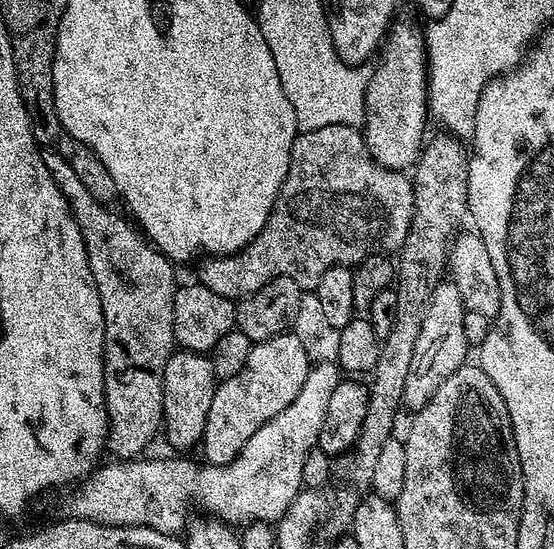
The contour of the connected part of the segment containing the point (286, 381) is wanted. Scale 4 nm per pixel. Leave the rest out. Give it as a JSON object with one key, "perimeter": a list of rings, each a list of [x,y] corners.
{"perimeter":[[[296,332],[279,334],[265,342],[253,345],[246,368],[238,376],[223,379],[214,392],[210,412],[206,416],[206,428],[202,439],[202,451],[213,466],[225,466],[235,460],[246,448],[246,440],[270,420],[278,416],[302,392],[310,369],[308,350]]]}

